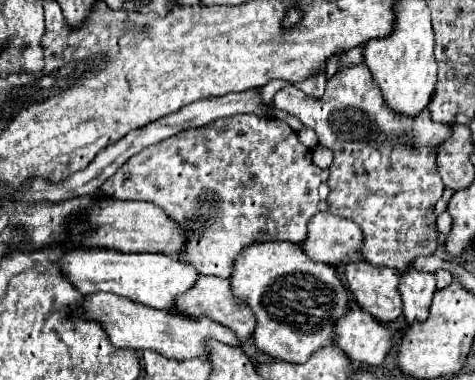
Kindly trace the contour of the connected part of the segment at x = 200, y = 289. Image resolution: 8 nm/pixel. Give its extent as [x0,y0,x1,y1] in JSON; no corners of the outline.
[178,275,256,339]

